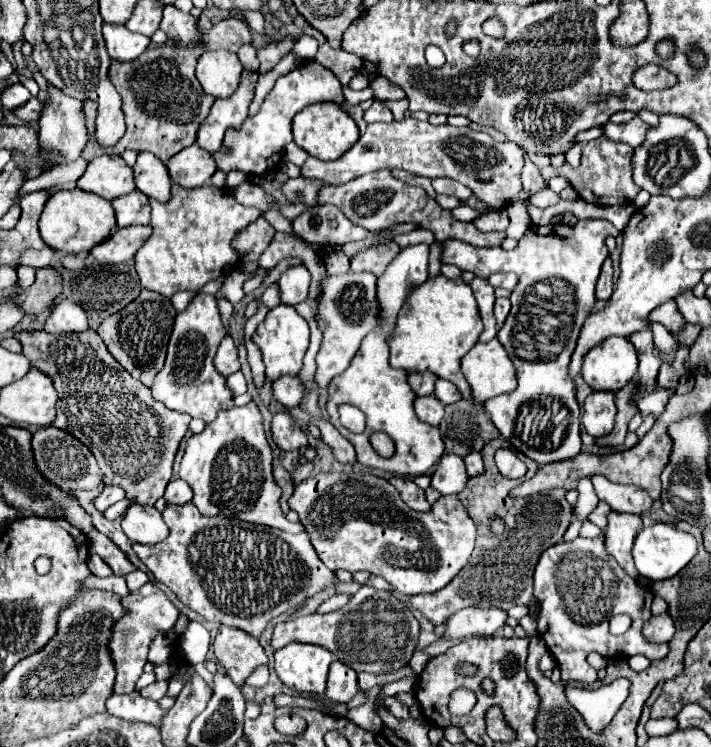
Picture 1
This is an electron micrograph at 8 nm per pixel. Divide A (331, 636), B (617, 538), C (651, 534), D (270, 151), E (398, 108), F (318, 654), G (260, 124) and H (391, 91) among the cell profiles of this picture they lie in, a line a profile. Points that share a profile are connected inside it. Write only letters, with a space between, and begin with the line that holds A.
A
B
C
D G
E
F
H

